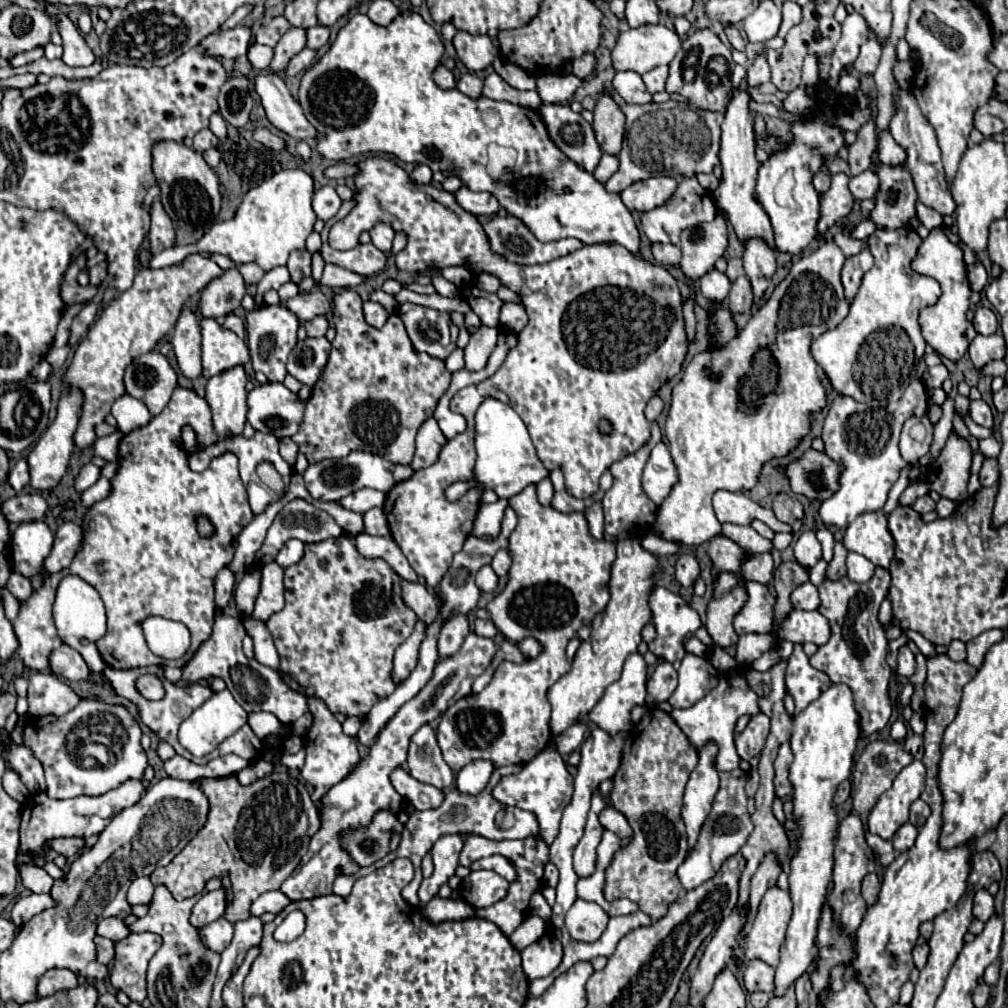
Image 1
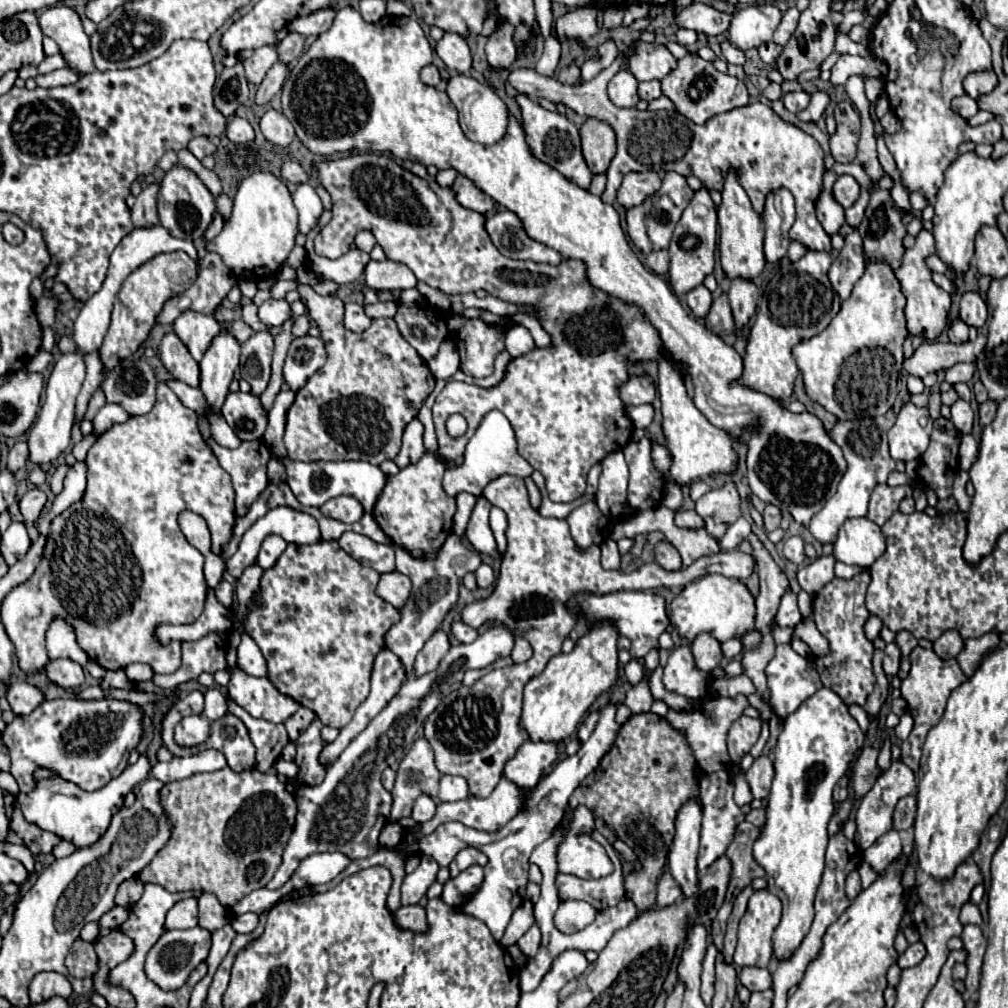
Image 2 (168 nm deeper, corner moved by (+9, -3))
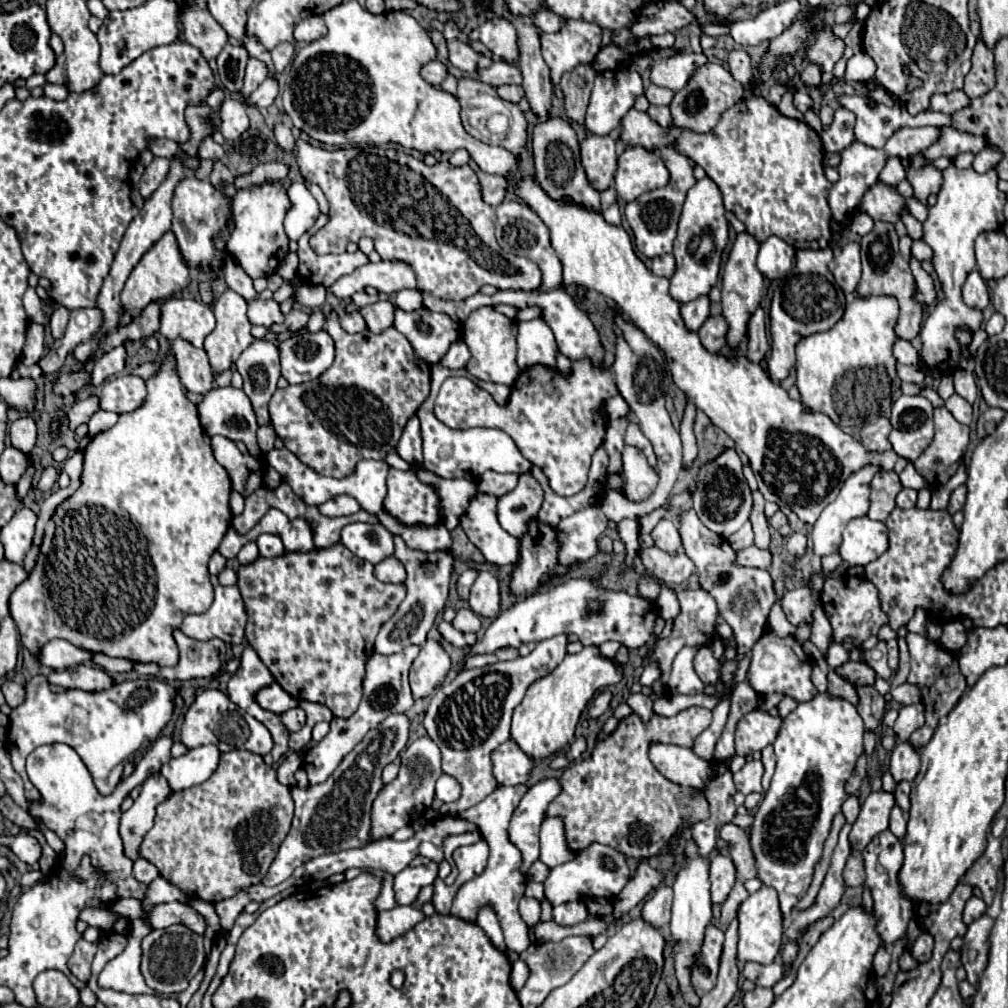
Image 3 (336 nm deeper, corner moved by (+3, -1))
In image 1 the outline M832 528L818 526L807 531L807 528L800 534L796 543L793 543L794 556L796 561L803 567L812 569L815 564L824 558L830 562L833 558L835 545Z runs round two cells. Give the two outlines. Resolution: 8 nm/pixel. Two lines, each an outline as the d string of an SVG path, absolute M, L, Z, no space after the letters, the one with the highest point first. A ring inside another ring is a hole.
M818 526L818 528L816 528L817 539L822 549L822 557L824 560L827 560L827 562L830 562L833 558L835 541L832 534L832 528L823 526Z
M807 528L800 534L796 543L792 544L796 561L803 567L812 569L821 560L822 549L816 535L816 528L807 531Z

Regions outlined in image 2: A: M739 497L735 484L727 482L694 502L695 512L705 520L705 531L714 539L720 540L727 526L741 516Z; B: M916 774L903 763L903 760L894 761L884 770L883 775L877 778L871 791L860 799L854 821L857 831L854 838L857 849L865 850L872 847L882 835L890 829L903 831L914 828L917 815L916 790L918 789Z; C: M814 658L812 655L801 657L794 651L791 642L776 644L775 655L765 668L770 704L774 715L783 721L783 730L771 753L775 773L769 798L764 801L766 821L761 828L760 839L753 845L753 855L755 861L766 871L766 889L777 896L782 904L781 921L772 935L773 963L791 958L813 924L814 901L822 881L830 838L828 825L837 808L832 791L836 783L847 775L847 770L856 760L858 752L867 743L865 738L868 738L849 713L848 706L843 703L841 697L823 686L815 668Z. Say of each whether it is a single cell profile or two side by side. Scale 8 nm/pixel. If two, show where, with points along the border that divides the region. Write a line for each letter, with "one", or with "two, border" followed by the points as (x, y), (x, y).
A: one
B: two, border (914, 794), (907, 794), (896, 803), (892, 816), (892, 828)
C: two, border (824, 686), (806, 698), (782, 720)

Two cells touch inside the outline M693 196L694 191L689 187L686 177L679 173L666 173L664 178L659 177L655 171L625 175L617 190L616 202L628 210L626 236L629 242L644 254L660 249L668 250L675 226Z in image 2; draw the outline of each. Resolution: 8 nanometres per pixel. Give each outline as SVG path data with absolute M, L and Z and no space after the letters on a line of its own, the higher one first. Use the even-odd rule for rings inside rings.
M655 171L628 173L623 177L621 186L617 190L616 202L627 210L632 209L655 195L661 187L662 177L659 177Z
M666 173L662 178L662 187L648 199L637 207L632 207L627 211L626 236L629 242L644 254L660 249L668 250L675 226L683 215L685 208L693 200L694 191L689 187L686 177L679 173Z

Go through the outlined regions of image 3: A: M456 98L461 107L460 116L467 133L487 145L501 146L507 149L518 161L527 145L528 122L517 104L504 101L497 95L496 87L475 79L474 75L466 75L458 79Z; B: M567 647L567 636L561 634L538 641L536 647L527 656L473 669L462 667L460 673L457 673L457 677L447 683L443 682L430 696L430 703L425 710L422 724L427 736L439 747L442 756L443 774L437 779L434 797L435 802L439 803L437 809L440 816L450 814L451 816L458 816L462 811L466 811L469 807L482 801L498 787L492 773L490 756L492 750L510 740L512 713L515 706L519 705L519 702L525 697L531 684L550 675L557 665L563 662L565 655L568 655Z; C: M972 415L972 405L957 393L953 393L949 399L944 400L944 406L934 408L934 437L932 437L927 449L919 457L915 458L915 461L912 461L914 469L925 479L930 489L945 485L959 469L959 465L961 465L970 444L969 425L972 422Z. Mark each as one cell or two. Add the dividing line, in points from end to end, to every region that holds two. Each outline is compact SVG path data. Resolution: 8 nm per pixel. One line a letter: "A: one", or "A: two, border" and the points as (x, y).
A: one
B: two, border (443, 774), (450, 775), (458, 783), (459, 796), (451, 802), (439, 803)
C: two, border (944, 405), (952, 416), (968, 426)

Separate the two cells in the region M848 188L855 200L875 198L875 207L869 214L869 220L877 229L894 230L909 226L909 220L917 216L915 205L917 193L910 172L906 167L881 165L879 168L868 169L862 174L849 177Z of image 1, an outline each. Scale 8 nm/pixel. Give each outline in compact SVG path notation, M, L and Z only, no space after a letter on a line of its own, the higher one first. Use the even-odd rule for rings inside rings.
M881 165L876 173L880 185L869 220L877 229L909 226L909 220L917 216L917 193L910 172L906 167Z
M874 168L868 169L862 174L849 177L848 188L855 200L875 198L879 190L880 181Z

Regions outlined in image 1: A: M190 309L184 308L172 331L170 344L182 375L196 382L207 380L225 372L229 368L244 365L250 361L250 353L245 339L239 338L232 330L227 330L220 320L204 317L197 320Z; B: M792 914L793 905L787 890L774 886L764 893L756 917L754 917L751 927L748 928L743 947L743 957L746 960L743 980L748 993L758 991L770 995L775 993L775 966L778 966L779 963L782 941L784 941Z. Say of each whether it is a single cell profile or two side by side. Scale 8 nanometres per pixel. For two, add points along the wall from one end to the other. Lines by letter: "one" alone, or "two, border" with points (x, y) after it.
A: two, border (199, 321), (200, 349), (201, 377)
B: two, border (746, 961), (757, 958), (774, 967)

